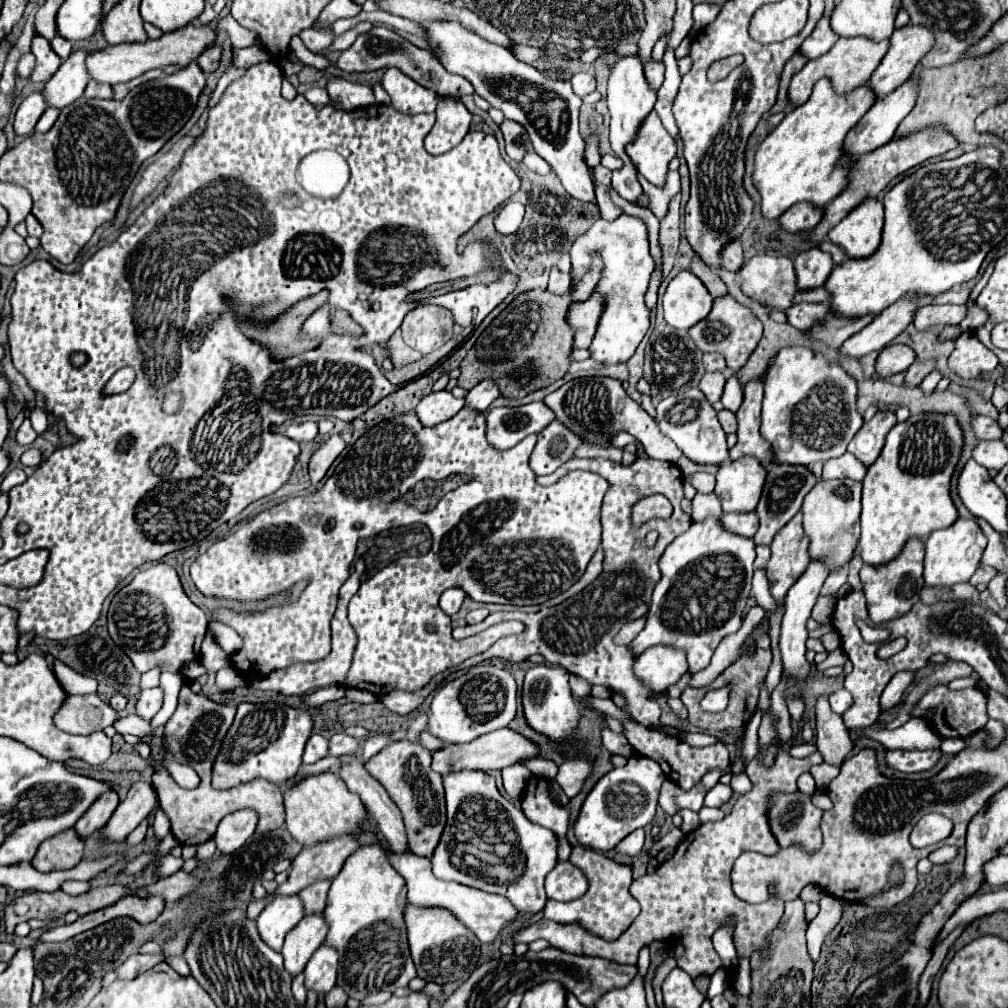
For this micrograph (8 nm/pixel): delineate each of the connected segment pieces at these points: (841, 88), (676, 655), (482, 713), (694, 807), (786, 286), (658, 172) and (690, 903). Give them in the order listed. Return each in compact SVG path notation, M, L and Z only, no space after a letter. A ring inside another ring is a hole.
M853 37L853 39L839 39L831 49L829 53L817 57L817 59L811 59L807 61L807 65L793 75L793 81L791 81L791 87L789 87L789 99L791 99L791 109L805 103L811 95L811 89L813 85L821 79L821 77L829 77L835 91L837 93L849 93L851 89L863 85L869 81L871 73L877 69L877 65L881 63L881 59L885 57L889 49L889 39L887 41L871 41L867 37Z
M653 645L635 659L633 671L653 693L661 693L687 673L687 657L673 645Z
M481 663L471 667L465 675L441 685L431 701L429 733L443 743L469 743L479 735L507 727L517 709L517 685L513 675L501 665Z
M719 769L717 771L707 771L703 775L703 779L689 791L683 791L681 787L677 787L675 783L671 783L669 779L663 781L661 793L659 793L659 805L663 807L663 811L667 815L675 815L681 809L691 809L691 811L699 811L703 807L703 797L707 795L707 791L711 787L717 785L717 781L721 779Z
M757 255L739 271L741 289L755 301L769 303L771 311L783 311L793 305L797 293L797 277L793 259Z
M649 113L643 119L635 141L625 145L625 153L631 157L637 171L655 187L665 185L665 177L669 173L667 165L675 157L675 151L675 139L661 125L657 113Z
M765 683L759 687L759 703L757 707L763 713L761 725L759 725L759 745L761 753L765 747L779 745L777 757L771 765L759 765L759 753L755 759L747 763L747 777L751 779L753 787L749 793L741 795L737 803L733 805L731 813L723 821L711 821L703 823L699 829L691 831L681 845L677 845L677 851L671 859L661 863L655 873L643 875L633 881L629 893L639 901L641 913L631 923L631 927L613 943L603 941L601 937L595 937L593 933L587 933L581 925L561 925L549 919L541 919L535 925L527 929L519 929L513 939L517 943L533 943L537 939L549 941L555 949L563 949L565 953L579 953L579 955L591 955L591 957L603 957L615 963L623 965L637 965L639 951L643 947L649 947L653 941L663 941L669 945L683 945L685 953L677 959L677 967L689 973L691 977L707 975L711 977L717 969L723 969L721 957L713 951L711 937L717 931L717 925L725 925L733 917L733 943L737 949L737 957L751 957L755 951L759 951L763 957L767 955L767 941L775 925L779 925L779 917L783 915L783 901L779 897L773 897L767 903L751 905L735 897L731 889L731 867L735 859L745 851L755 851L761 855L775 855L779 851L779 845L775 837L769 831L765 805L771 791L797 791L797 777L811 769L815 763L823 763L823 757L819 751L811 753L803 759L793 759L783 745L779 743L779 735L773 723L771 715L771 697L765 687Z

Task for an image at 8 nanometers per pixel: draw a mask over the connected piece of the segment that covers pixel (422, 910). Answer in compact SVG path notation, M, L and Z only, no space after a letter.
M407 905L405 911L407 923L407 937L409 949L417 967L417 975L425 981L433 981L437 985L453 983L453 981L467 981L469 975L475 971L479 961L479 939L467 931L467 927L451 915L443 907L415 907Z

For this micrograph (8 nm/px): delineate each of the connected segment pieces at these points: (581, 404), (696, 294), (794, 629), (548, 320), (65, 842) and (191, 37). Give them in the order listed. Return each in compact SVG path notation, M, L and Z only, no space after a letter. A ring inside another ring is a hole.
M579 377L579 379L573 379L573 381L561 385L551 395L547 395L545 405L549 409L553 409L553 413L557 415L557 419L563 425L567 425L573 433L577 433L579 437L583 437L591 445L607 445L607 441L617 431L627 431L637 441L641 441L641 445L645 447L645 451L653 459L677 463L677 459L683 455L677 449L677 445L659 431L657 423L647 415L647 411L625 393L619 379L611 379L611 377Z
M681 271L665 289L665 321L675 329L691 329L711 311L713 299L705 285L691 273Z
M811 561L809 567L805 569L805 573L795 581L795 585L789 589L787 597L785 597L785 615L783 615L783 623L781 623L781 639L779 639L779 647L781 647L781 655L783 655L783 667L785 667L785 673L789 673L793 679L795 679L795 685L787 691L785 697L791 697L791 695L801 695L801 687L809 675L809 661L805 659L805 641L807 641L807 627L805 627L805 621L811 617L811 609L819 597L819 591L827 579L827 565L823 565L821 561Z
M601 257L591 259L587 273L573 281L567 293L555 295L547 289L531 289L517 295L479 335L473 349L461 361L459 387L473 389L483 379L493 379L501 387L503 397L525 397L537 389L543 389L561 379L571 365L573 329L567 325L567 309L571 301L587 301L599 283L603 271ZM489 373L489 375L487 375Z
M67 829L63 833L57 833L55 837L49 837L49 841L43 841L31 865L41 873L49 873L59 869L71 869L81 861L81 857L83 839L75 833L75 829Z
M187 25L179 31L163 33L159 39L147 39L143 43L119 43L113 47L109 45L103 51L89 53L87 69L95 81L109 83L109 85L125 83L157 67L167 67L167 65L187 67L191 61L197 61L199 53L203 53L203 49L209 49L215 43L215 39L217 39L217 31L211 25L199 25L199 27Z

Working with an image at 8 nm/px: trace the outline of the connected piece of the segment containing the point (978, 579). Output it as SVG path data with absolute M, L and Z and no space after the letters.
M979 567L977 571L975 571L975 575L971 577L971 585L977 585L977 583L989 583L991 581L991 577L995 575L995 569L991 569L991 567Z

